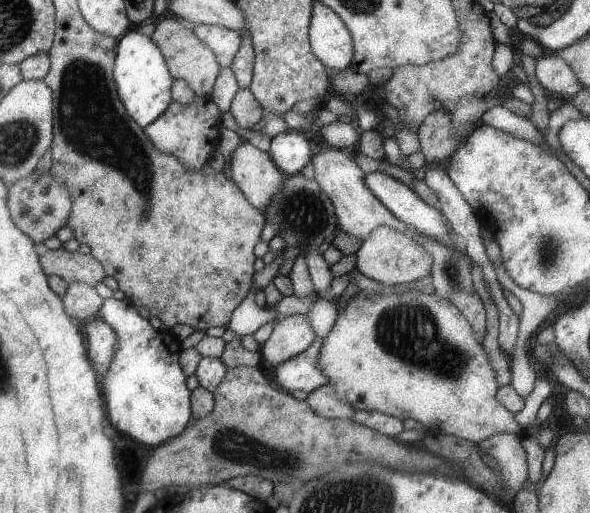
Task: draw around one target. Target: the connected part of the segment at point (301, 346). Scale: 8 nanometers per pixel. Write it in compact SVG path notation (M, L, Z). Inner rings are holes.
M293 314L285 316L275 325L271 336L259 350L265 361L275 368L303 353L316 338L309 318L303 314Z

